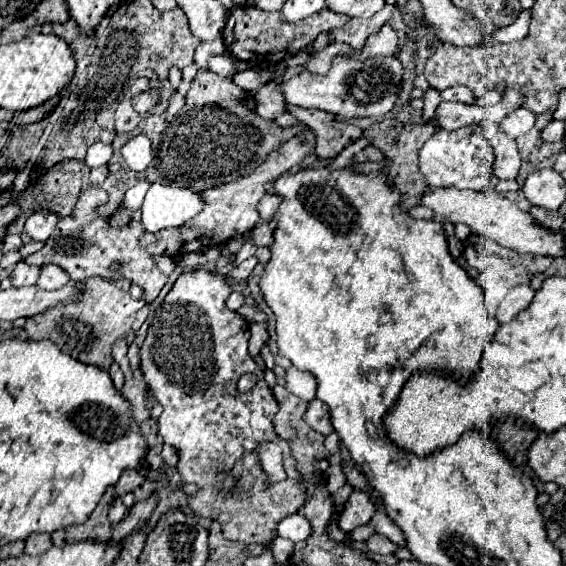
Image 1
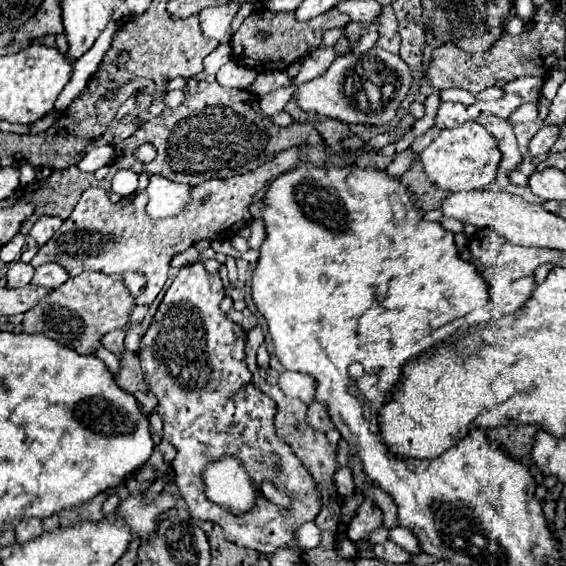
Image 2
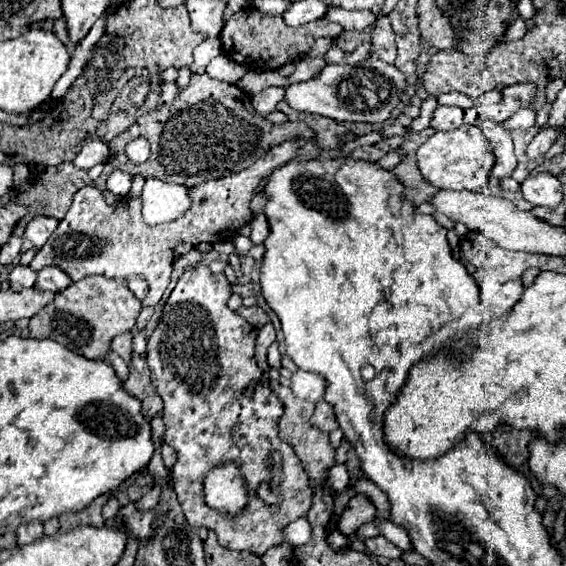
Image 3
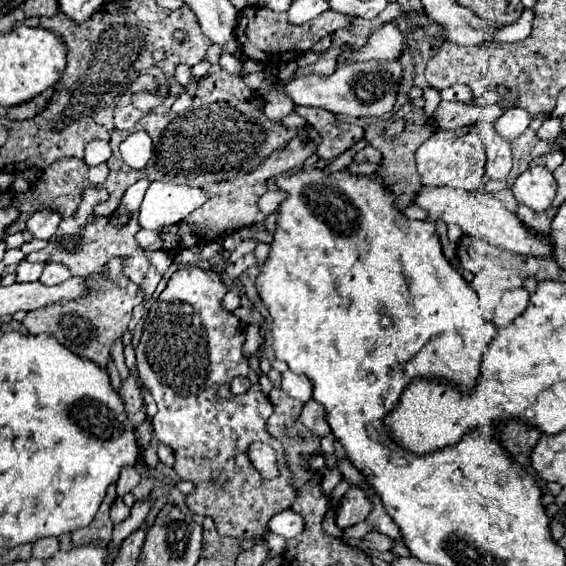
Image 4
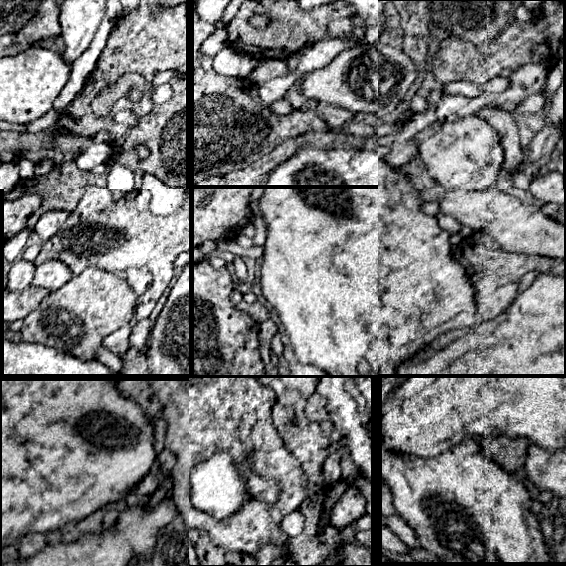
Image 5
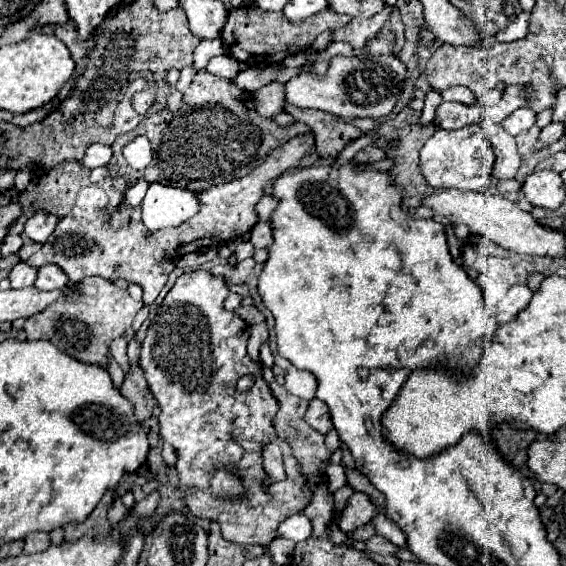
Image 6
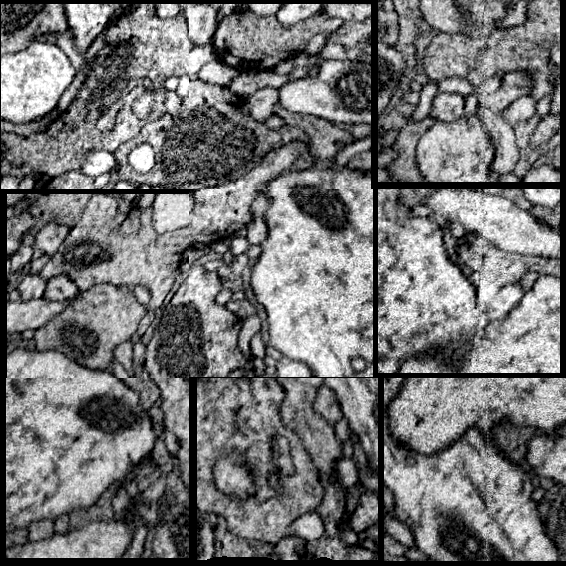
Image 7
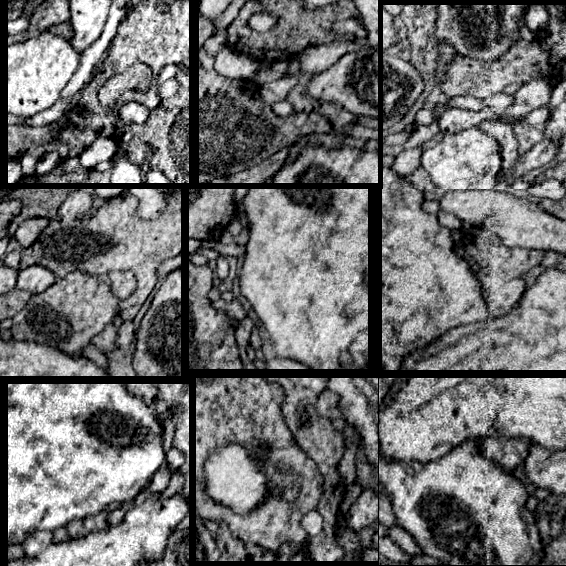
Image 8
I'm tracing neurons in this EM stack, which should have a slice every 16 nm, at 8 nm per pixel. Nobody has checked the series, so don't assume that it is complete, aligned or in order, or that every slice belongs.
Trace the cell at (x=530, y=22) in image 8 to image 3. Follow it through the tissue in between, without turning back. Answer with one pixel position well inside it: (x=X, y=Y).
(x=526, y=9)

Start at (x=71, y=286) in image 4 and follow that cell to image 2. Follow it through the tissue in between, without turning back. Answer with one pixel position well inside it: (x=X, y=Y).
(x=1, y=302)

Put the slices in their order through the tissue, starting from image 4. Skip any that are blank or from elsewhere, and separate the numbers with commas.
4, 1, 6, 7, 3, 2, 5, 8

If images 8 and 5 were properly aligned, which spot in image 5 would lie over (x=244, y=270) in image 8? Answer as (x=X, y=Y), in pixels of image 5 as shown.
(x=262, y=273)

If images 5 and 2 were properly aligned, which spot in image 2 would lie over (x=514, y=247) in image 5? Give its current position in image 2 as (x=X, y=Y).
(x=521, y=241)

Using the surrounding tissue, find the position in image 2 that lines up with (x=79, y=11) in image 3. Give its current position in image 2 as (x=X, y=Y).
(x=82, y=25)

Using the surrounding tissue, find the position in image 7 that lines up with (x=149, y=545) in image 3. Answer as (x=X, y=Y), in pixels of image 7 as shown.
(x=157, y=533)

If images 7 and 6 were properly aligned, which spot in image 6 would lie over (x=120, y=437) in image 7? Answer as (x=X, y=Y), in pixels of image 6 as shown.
(x=115, y=446)

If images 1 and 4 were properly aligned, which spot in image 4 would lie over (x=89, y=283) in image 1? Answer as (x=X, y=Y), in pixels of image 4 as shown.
(x=88, y=280)

